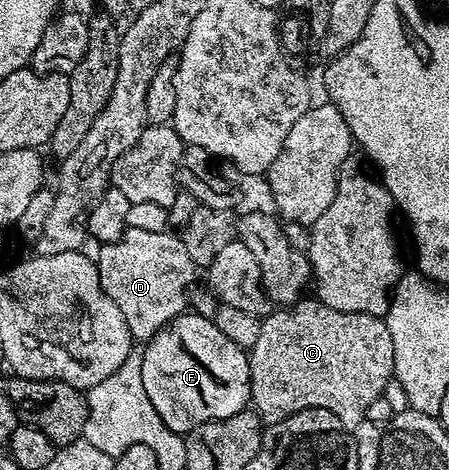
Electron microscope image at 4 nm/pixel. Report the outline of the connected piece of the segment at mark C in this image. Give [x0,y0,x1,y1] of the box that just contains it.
[248,298,394,426]

